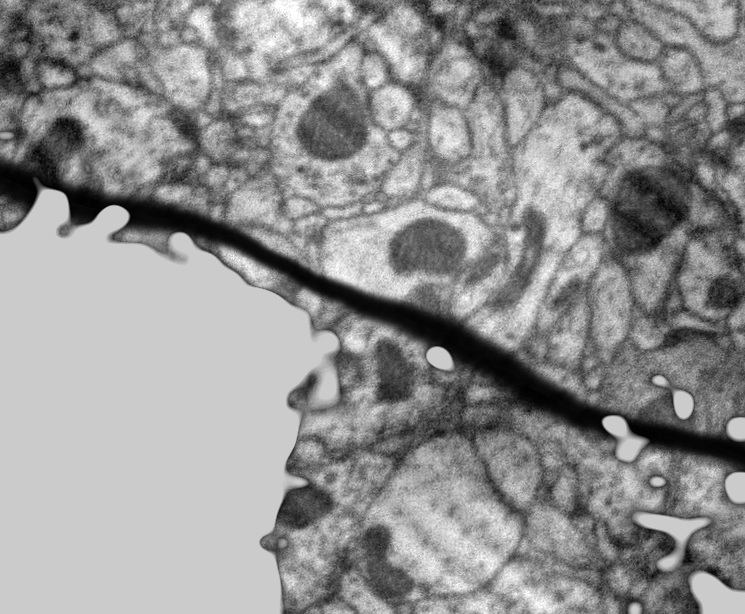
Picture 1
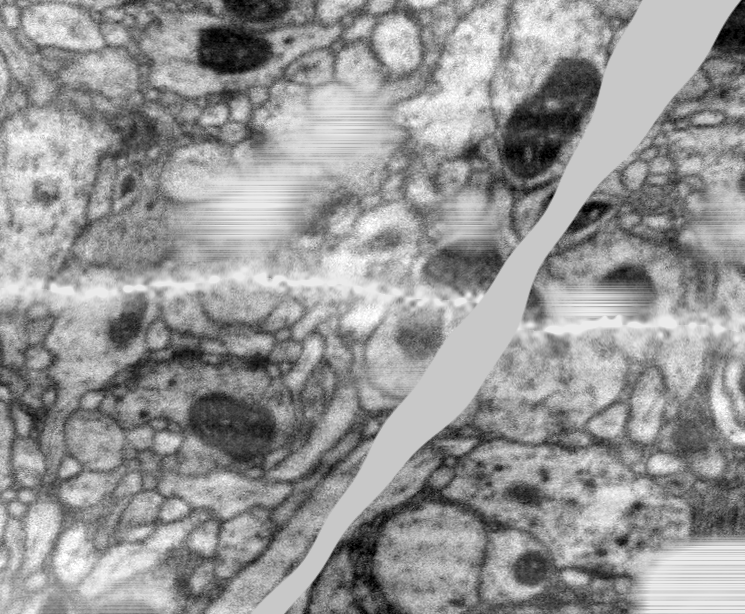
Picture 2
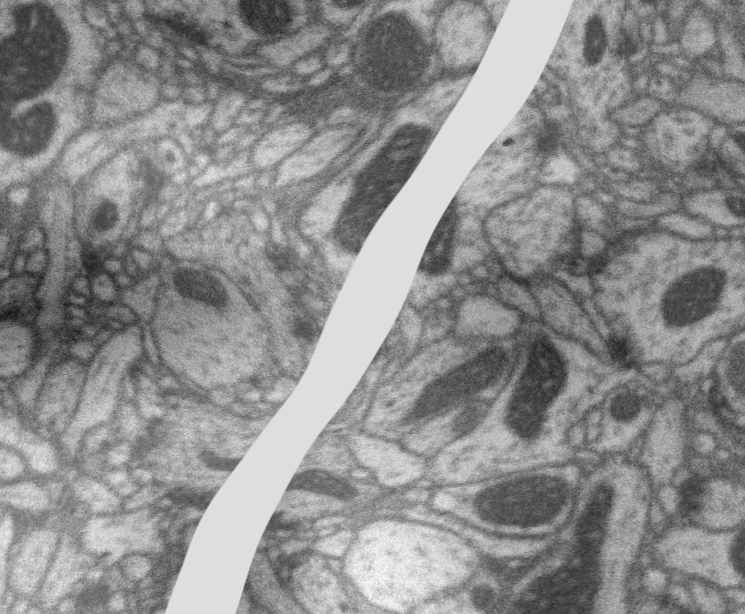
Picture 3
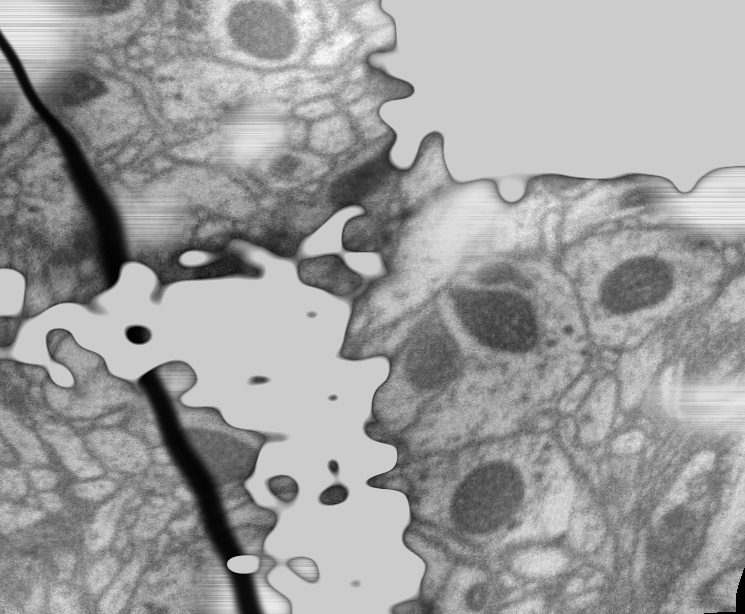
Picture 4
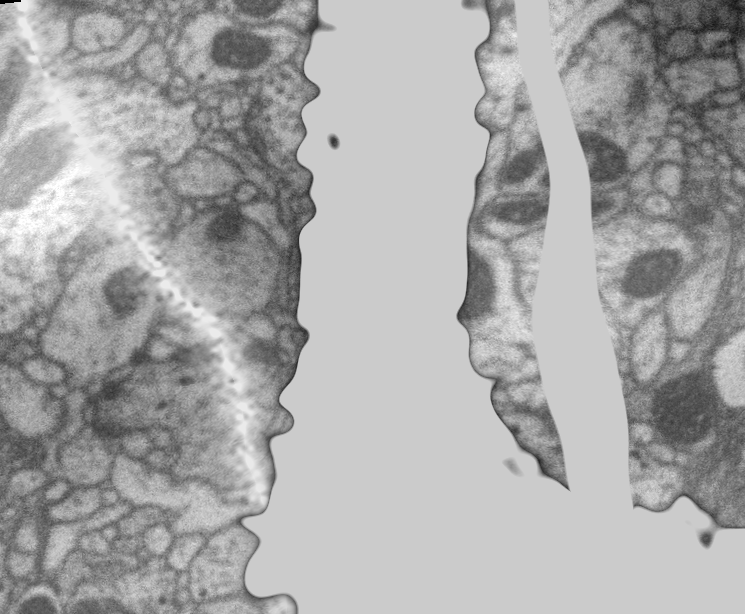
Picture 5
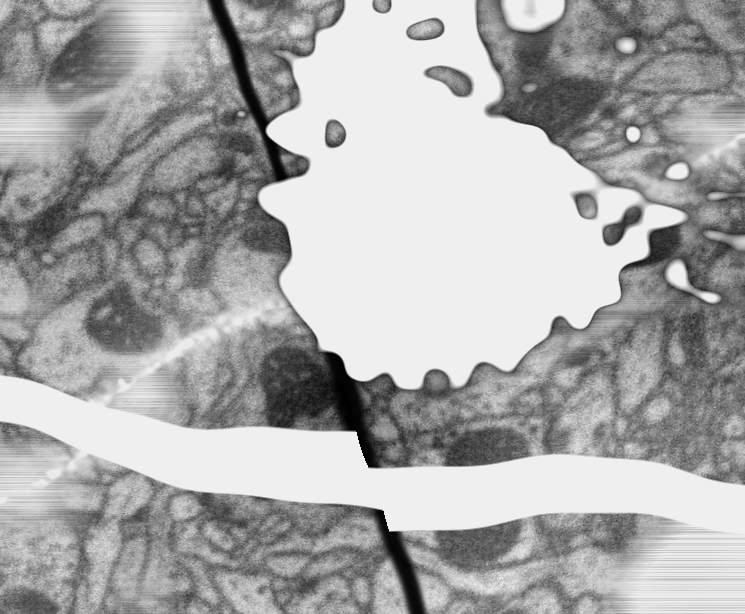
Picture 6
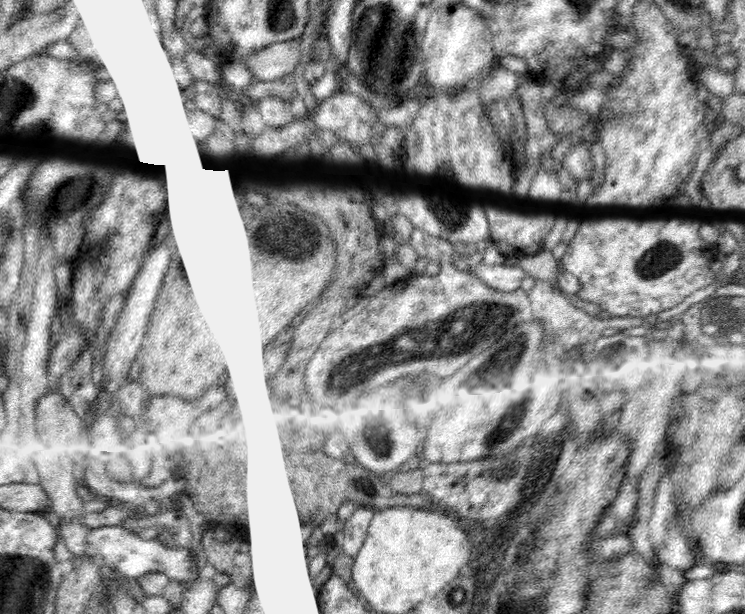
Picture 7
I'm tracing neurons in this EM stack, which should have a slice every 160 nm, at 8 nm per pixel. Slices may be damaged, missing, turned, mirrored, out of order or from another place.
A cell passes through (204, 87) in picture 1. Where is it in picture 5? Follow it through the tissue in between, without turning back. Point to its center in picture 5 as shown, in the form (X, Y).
(152, 62)

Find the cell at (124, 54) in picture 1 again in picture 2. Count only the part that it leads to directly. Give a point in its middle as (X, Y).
(64, 26)

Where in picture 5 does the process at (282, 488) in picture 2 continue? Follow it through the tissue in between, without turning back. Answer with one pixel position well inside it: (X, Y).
(190, 507)

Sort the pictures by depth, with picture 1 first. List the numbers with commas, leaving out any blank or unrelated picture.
1, 5, 2, 4, 6, 3, 7

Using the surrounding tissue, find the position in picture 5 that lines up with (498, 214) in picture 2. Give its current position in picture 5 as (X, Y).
(480, 209)

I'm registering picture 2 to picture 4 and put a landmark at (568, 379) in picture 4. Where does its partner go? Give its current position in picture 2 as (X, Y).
(598, 404)

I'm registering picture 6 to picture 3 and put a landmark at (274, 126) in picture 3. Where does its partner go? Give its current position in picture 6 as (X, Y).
(289, 98)

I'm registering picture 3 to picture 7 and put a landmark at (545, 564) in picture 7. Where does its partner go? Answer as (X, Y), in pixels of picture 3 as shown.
(575, 587)

